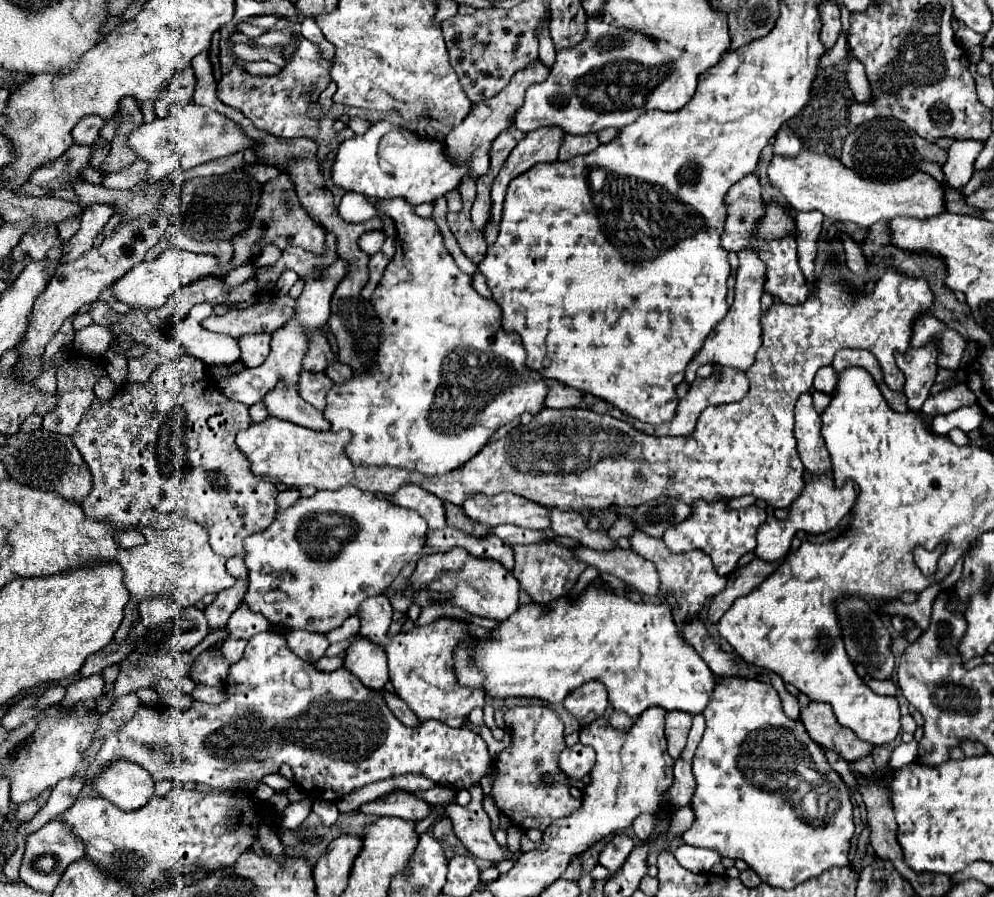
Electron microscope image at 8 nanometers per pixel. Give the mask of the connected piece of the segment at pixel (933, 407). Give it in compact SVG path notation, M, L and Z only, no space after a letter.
M957 385L957 387L951 387L951 389L945 389L937 395L931 395L925 405L923 405L923 411L929 415L929 417L935 417L935 415L945 415L945 413L951 413L959 407L965 407L965 405L975 405L977 399L975 395L967 389L967 385Z

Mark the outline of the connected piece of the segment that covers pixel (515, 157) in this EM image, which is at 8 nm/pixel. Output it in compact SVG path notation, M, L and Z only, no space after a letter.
M541 127L541 129L535 129L531 133L525 135L523 141L519 141L519 145L511 151L511 155L507 157L505 165L501 167L499 175L495 177L495 183L493 183L493 189L491 189L491 217L489 217L489 223L483 227L483 239L487 245L493 245L495 243L495 237L499 233L499 221L501 221L501 207L503 207L503 197L505 197L505 191L507 191L507 185L511 179L519 177L521 173L529 171L535 163L551 163L551 161L557 161L557 153L559 153L559 147L561 147L561 141L563 141L565 133L561 129L555 129L555 127Z

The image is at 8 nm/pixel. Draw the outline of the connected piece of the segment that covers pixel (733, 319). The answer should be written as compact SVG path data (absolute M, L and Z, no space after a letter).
M751 249L739 251L739 269L737 269L737 283L735 283L735 301L727 313L727 317L723 317L723 321L719 321L719 325L715 325L715 329L711 331L711 337L707 337L703 349L697 353L697 357L689 363L687 373L685 373L685 381L691 383L695 379L695 371L699 365L711 363L711 365L719 365L719 367L735 367L741 371L747 371L753 361L755 361L755 353L761 345L761 307L759 307L759 299L763 295L763 283L765 283L765 263L759 259L759 255Z

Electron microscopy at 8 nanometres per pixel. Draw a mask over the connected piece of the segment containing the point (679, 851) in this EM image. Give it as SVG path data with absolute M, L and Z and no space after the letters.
M685 843L679 845L673 855L675 855L675 859L677 859L683 867L691 869L693 873L695 873L695 871L697 871L697 873L701 873L701 871L703 871L703 873L709 873L711 867L721 861L721 857L719 857L715 851L691 847L691 845L685 845Z

